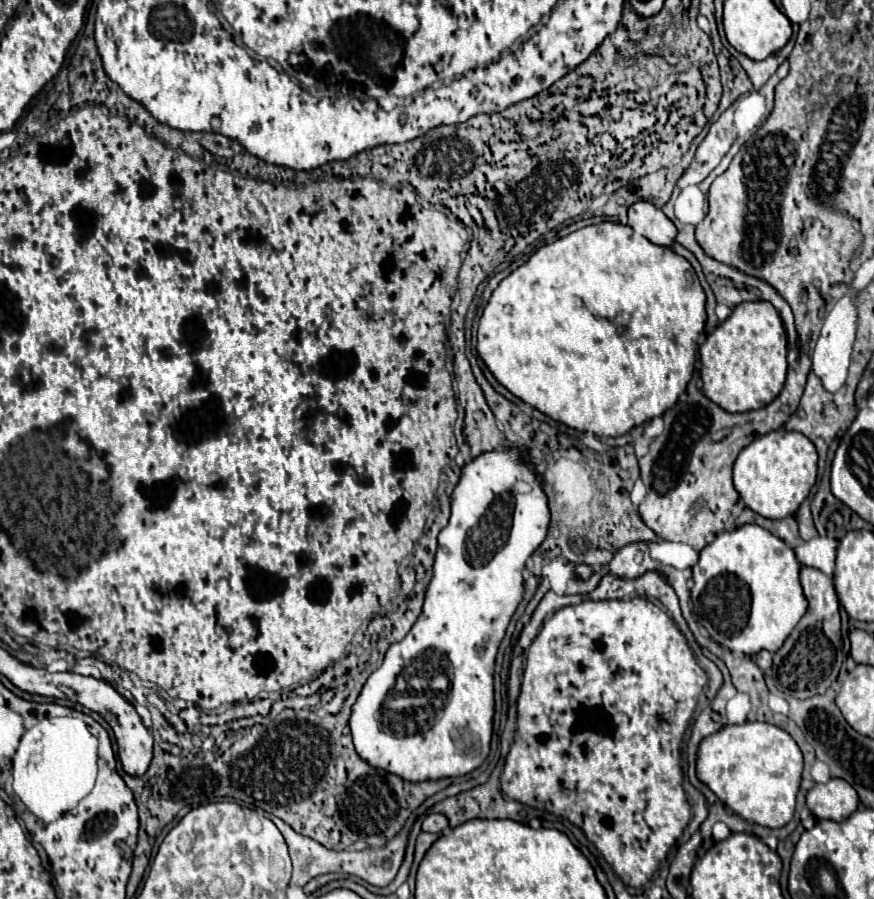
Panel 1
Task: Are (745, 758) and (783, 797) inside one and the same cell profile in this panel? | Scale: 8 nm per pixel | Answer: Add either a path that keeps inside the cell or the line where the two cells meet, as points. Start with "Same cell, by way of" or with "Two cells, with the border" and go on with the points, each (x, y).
Same cell, by way of (765, 783)

